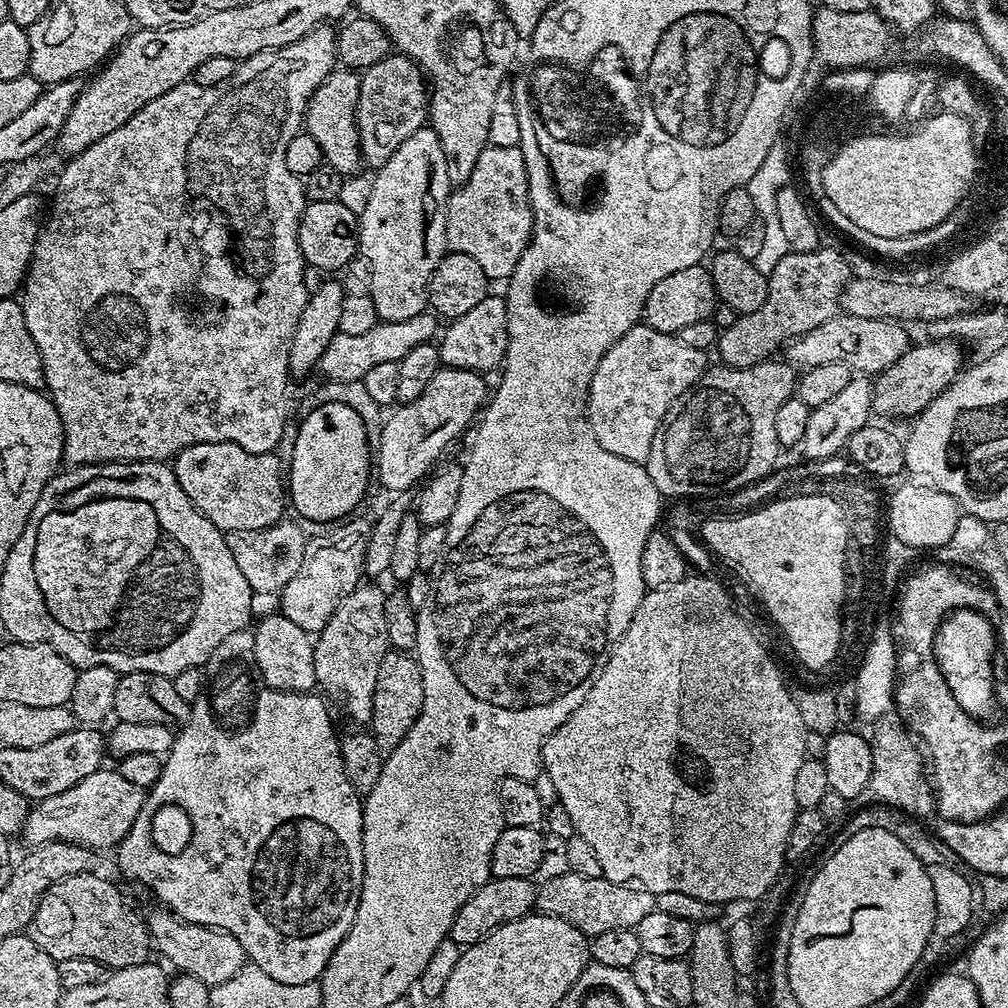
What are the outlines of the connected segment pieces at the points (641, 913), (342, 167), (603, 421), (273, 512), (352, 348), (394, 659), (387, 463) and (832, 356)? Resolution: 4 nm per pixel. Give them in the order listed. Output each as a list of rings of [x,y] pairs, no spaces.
[[[561,870],[557,876],[550,877],[544,885],[541,883],[537,887],[535,911],[562,918],[562,922],[570,922],[570,926],[582,930],[585,936],[591,938],[605,930],[636,929],[646,914],[656,911],[656,897],[650,890],[632,884],[615,884],[603,876],[582,878],[582,874]]]
[[[356,70],[332,71],[310,98],[303,123],[303,127],[314,138],[314,142],[318,142],[324,155],[324,163],[334,166],[334,170],[338,170],[338,174],[346,178],[352,178],[352,175],[362,168],[360,135],[356,125],[360,77],[361,73]]]
[[[643,322],[626,330],[604,352],[594,378],[588,383],[588,421],[602,450],[644,464],[654,438],[673,411],[672,403],[695,388],[704,375],[704,356],[705,349],[686,346],[679,335],[659,332]]]
[[[206,442],[182,450],[174,457],[171,470],[178,478],[178,486],[182,486],[186,498],[190,498],[192,505],[225,534],[238,530],[262,530],[285,519],[286,480],[282,468],[280,472],[280,460],[272,452],[254,454],[230,442]]]
[[[425,310],[405,321],[378,322],[374,330],[366,330],[366,334],[337,332],[322,354],[318,365],[319,375],[324,375],[328,380],[363,380],[366,370],[373,366],[379,366],[382,362],[399,362],[406,358],[406,354],[410,354],[410,350],[414,350],[414,346],[429,343],[437,335],[436,323],[437,317],[431,311]]]
[[[389,650],[386,658],[382,658],[382,666],[378,666],[378,682],[374,685],[374,706],[370,725],[370,735],[381,753],[392,752],[398,742],[406,738],[423,705],[424,683],[420,661],[407,651]]]
[[[441,367],[440,372],[434,374],[434,382],[426,386],[419,398],[399,405],[397,412],[384,420],[380,443],[374,448],[374,476],[380,479],[386,491],[404,494],[409,491],[407,488],[415,489],[433,471],[435,460],[468,427],[473,427],[490,396],[490,384],[488,388],[484,380],[487,379],[479,372]]]
[[[841,314],[830,318],[830,322],[822,322],[822,326],[814,326],[814,330],[787,345],[787,359],[804,370],[823,366],[826,362],[842,362],[860,374],[879,374],[894,366],[894,362],[898,362],[898,358],[908,352],[910,341],[904,328],[907,327],[903,323],[894,320]]]

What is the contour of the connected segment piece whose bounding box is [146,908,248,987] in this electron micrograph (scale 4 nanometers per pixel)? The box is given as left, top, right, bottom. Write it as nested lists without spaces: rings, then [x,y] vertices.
[[[157,908],[146,916],[148,931],[158,951],[183,975],[198,978],[208,987],[220,985],[234,977],[247,963],[241,943],[220,929],[200,927],[178,919],[165,908]]]

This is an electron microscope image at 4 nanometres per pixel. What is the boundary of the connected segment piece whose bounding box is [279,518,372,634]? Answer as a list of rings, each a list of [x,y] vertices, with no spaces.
[[[349,519],[331,530],[321,531],[324,532],[321,536],[313,535],[309,539],[306,554],[302,554],[302,566],[298,566],[298,574],[294,574],[294,578],[286,582],[279,597],[280,604],[284,607],[281,608],[282,615],[290,618],[290,622],[302,626],[302,630],[309,634],[318,634],[326,627],[334,610],[338,610],[341,602],[358,587],[365,575],[364,555],[366,542],[372,533],[372,524],[356,519]]]

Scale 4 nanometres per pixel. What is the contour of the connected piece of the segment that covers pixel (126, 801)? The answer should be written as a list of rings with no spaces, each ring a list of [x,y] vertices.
[[[108,766],[101,767],[100,771],[90,774],[90,778],[82,778],[78,786],[70,786],[70,790],[62,790],[62,794],[54,794],[54,798],[35,801],[29,807],[28,816],[24,820],[22,837],[24,836],[28,846],[61,840],[67,844],[80,844],[89,850],[115,849],[130,830],[130,826],[134,826],[134,818],[138,818],[138,810],[142,810],[145,795],[145,789],[134,786],[134,782],[126,782],[120,771],[112,769],[111,772]]]

